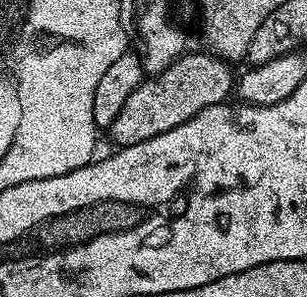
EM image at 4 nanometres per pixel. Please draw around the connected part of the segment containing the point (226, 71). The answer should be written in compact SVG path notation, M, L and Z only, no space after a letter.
M187 52L163 73L153 74L152 79L143 79L136 91L128 95L124 107L120 107L120 113L108 127L115 146L144 143L144 139L152 139L164 131L172 131L172 127L180 127L180 123L195 117L206 106L221 104L229 98L226 96L232 93L236 81L235 74L230 74L231 66L220 57L201 52Z

